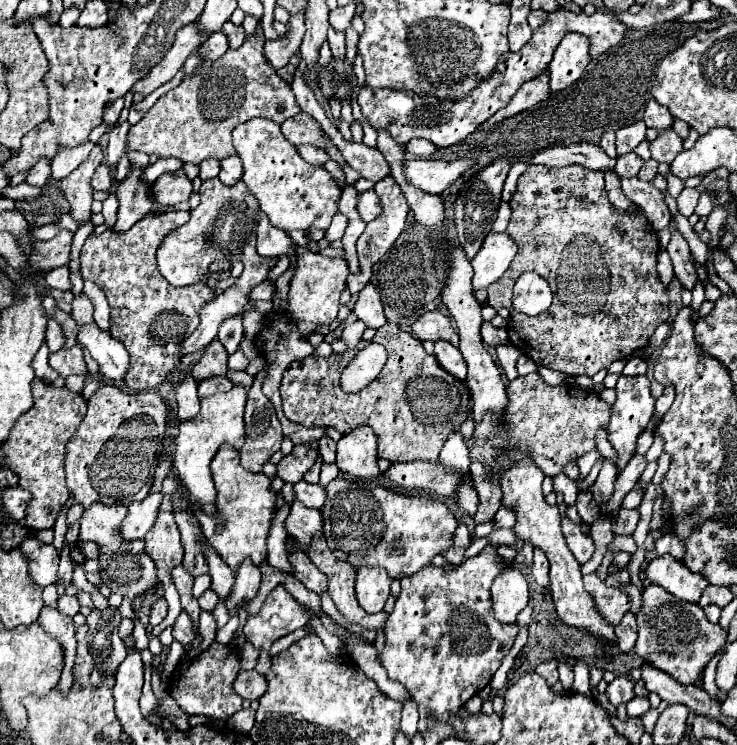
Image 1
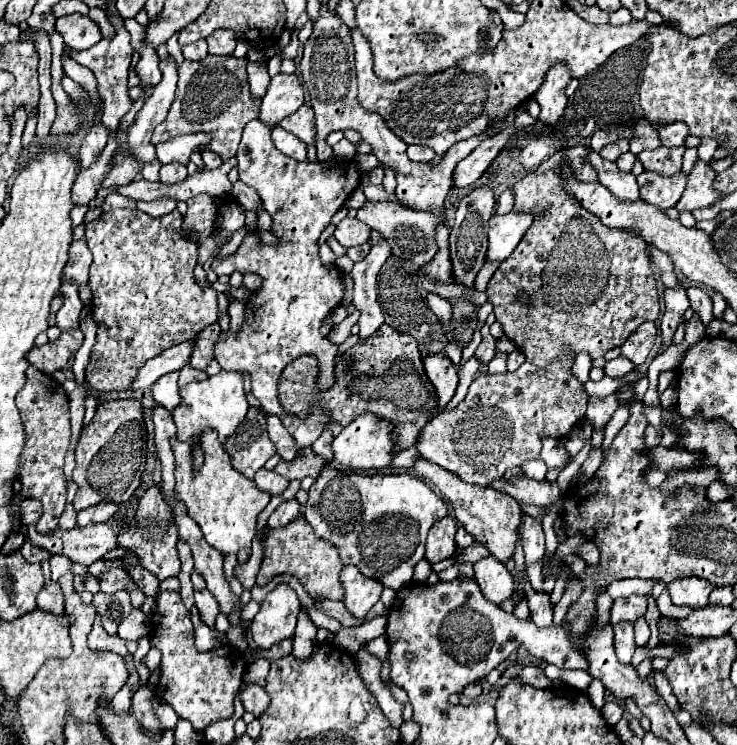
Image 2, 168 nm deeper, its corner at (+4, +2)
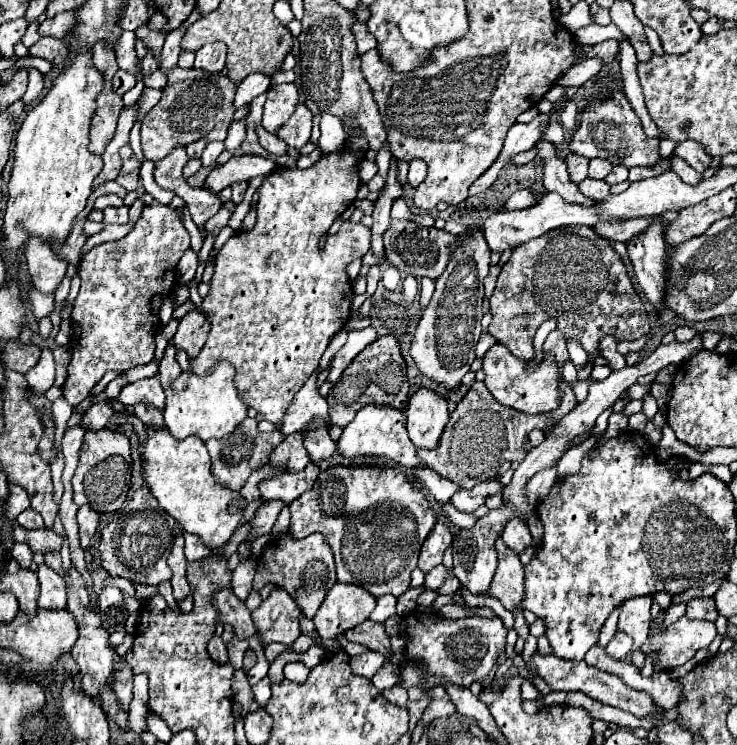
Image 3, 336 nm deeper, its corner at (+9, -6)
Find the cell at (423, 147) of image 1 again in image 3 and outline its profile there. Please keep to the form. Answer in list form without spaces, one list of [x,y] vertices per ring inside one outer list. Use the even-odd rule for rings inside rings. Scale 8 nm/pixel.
[[[411,160],[409,162],[409,184],[419,186],[427,174],[427,164],[423,160]]]

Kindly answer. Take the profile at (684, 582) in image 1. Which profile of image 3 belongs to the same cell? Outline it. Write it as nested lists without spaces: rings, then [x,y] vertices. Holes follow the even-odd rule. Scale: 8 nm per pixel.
[[[693,598],[687,602],[687,618],[695,618],[695,620],[717,620],[717,610],[715,610],[715,602],[713,598]]]

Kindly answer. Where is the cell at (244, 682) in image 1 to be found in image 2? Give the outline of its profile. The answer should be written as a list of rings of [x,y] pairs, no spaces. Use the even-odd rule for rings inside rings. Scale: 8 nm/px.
[[[248,684],[246,690],[242,692],[242,704],[246,708],[246,712],[252,712],[256,718],[260,718],[260,714],[264,714],[264,710],[268,708],[270,696],[266,694],[266,690],[262,686],[256,684]]]

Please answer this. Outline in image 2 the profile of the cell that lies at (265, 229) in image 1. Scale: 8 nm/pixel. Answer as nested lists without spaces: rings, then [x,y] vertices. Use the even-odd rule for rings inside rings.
[[[236,182],[234,184],[234,192],[232,192],[232,196],[244,206],[244,208],[248,208],[248,210],[256,210],[258,206],[260,206],[260,198],[258,198],[258,194],[250,188],[250,186],[246,186],[244,182]]]

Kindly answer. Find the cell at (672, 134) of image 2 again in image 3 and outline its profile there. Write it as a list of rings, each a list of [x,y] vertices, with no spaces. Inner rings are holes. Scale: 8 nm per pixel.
[[[695,140],[677,142],[677,146],[673,150],[673,156],[685,158],[697,172],[705,172],[707,166],[709,166],[709,162],[711,162],[711,158],[703,150],[703,146],[699,146],[699,142],[695,142]]]

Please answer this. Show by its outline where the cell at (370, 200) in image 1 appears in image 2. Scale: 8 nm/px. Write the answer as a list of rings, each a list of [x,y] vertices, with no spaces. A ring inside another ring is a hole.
[[[366,202],[366,206],[358,210],[356,218],[366,222],[372,230],[378,230],[392,246],[392,254],[398,258],[410,260],[416,266],[424,266],[436,256],[436,226],[440,226],[440,222],[436,222],[436,216],[432,214],[410,210],[392,202]]]

